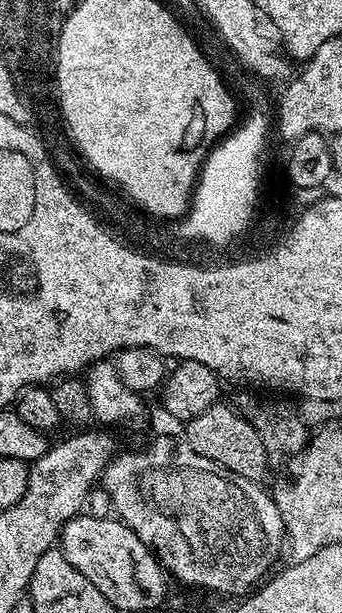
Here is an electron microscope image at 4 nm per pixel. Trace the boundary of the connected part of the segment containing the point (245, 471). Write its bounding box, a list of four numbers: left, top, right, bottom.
[185,402,269,482]

